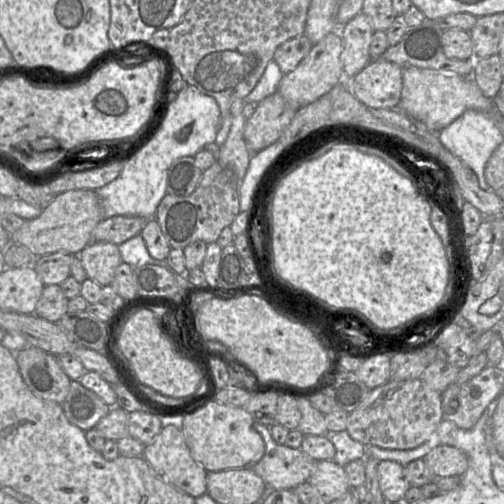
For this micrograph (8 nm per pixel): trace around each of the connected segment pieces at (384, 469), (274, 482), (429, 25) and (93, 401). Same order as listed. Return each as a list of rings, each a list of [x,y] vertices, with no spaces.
[[[382,460],[377,464],[378,480],[381,492],[388,503],[403,502],[410,484],[404,476],[404,467],[391,460]]]
[[[254,422],[265,444],[263,457],[251,466],[271,489],[293,490],[299,484],[309,481],[317,462],[301,448],[278,444],[272,437],[270,427]]]
[[[425,19],[419,26],[409,28],[402,39],[395,46],[388,47],[380,59],[393,62],[401,68],[413,66],[421,69],[445,71],[447,73],[456,73],[460,76],[472,77],[474,59],[454,60],[445,56],[441,44],[441,38],[444,31],[445,30],[443,30],[436,21]]]
[[[76,380],[70,383],[61,406],[69,422],[84,432],[95,428],[100,419],[111,410],[96,393]]]

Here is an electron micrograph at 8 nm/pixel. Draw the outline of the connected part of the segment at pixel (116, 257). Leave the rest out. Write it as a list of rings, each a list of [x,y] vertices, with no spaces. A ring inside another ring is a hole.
[[[92,241],[79,254],[88,278],[102,287],[112,283],[116,269],[123,262],[118,246],[107,241]]]

